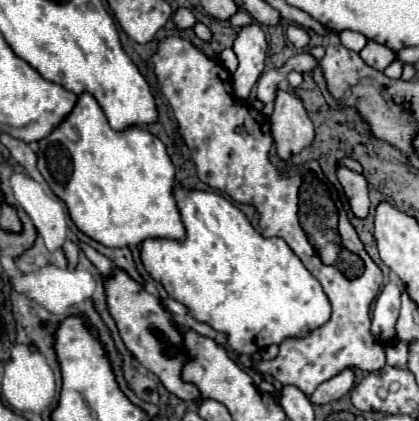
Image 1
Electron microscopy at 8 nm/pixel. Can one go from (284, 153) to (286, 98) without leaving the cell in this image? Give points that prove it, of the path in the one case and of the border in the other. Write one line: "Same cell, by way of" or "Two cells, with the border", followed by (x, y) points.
Same cell, by way of (284, 136)

